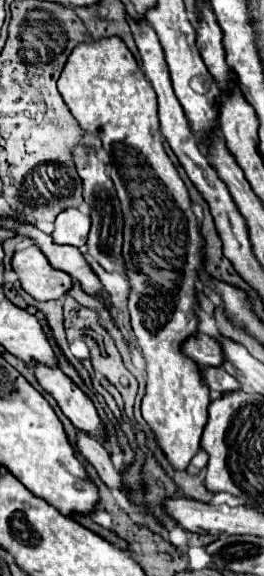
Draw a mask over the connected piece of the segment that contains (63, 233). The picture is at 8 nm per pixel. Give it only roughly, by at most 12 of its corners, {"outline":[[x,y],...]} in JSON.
{"outline":[[63,210],[51,234],[57,244],[85,246],[89,216]]}

